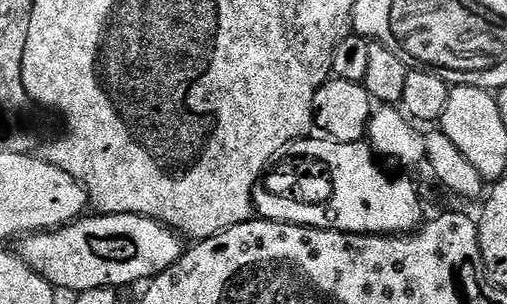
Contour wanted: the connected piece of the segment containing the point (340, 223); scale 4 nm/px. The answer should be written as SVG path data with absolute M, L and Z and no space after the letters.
M330 138L315 139L295 140L283 148L282 154L310 153L311 156L322 157L322 160L326 160L327 164L330 164L335 175L334 203L331 208L330 221L325 220L324 212L315 208L315 204L303 204L303 200L293 202L293 204L277 204L277 198L262 196L260 192L256 191L253 208L262 219L282 224L303 224L307 228L334 228L337 232L360 234L406 234L416 231L424 223L425 215L423 216L423 204L419 201L418 190L407 180L394 180L393 177L386 176L379 169L378 162L375 161L376 153L366 143L344 144Z

